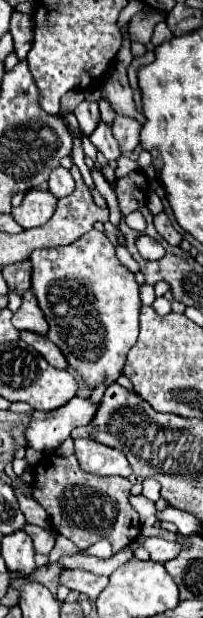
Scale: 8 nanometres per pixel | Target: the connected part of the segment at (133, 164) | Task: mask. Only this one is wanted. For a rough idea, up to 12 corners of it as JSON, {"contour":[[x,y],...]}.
{"contour":[[120,157],[115,169],[116,178],[137,170],[137,162]]}

